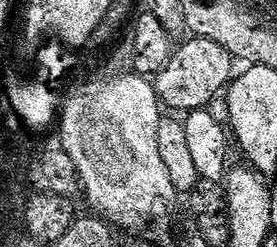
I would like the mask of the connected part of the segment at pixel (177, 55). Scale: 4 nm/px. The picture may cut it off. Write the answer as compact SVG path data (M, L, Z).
M195 36L188 44L183 44L180 48L178 45L172 51L167 65L160 72L154 73L153 83L155 92L159 95L159 103L175 114L206 109L218 96L220 99L221 93L230 85L235 67L237 68L236 61L229 50L225 50L225 46L217 46L217 42L204 36Z

